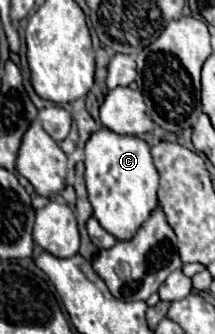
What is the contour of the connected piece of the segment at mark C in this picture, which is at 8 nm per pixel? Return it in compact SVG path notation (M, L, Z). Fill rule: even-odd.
M102 128L90 136L84 152L86 188L88 200L94 208L94 218L116 240L132 240L158 206L158 172L148 144L136 136L120 136L108 128Z

